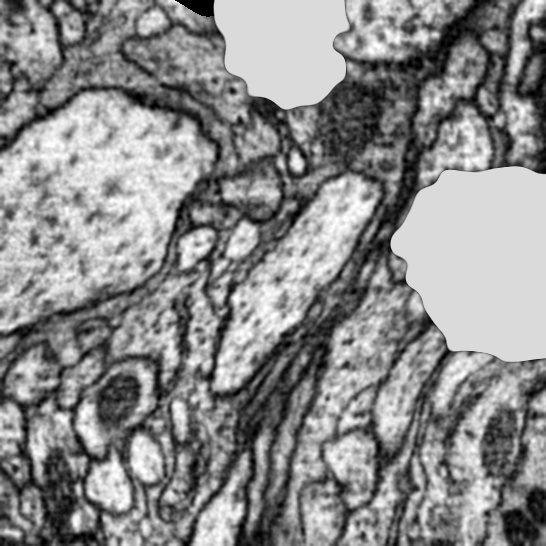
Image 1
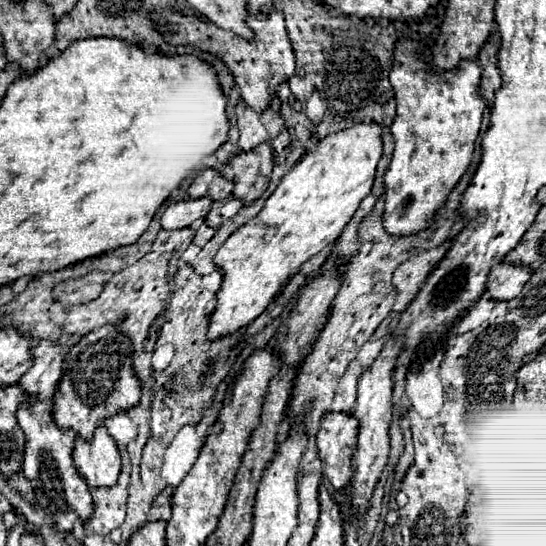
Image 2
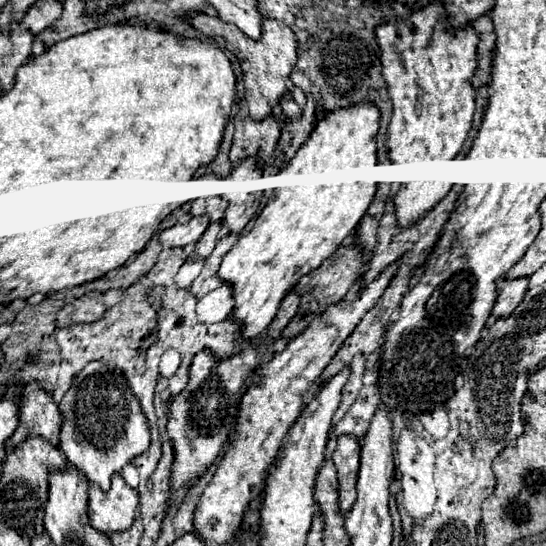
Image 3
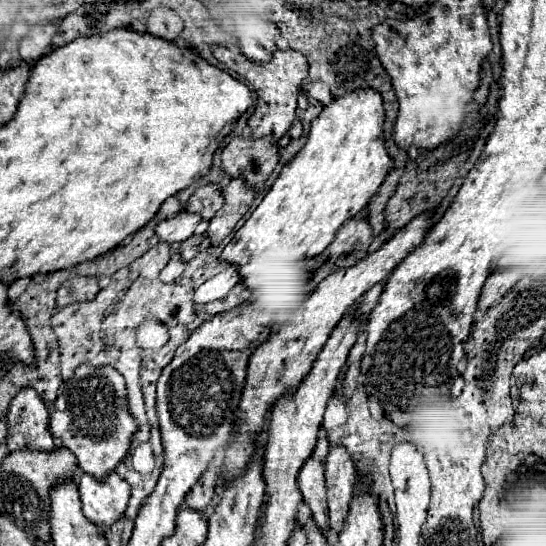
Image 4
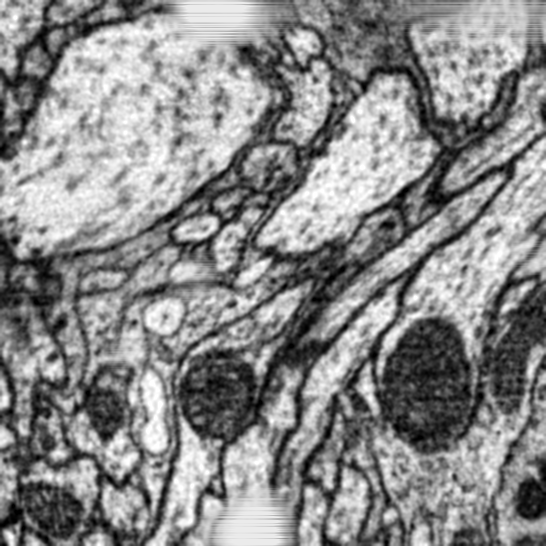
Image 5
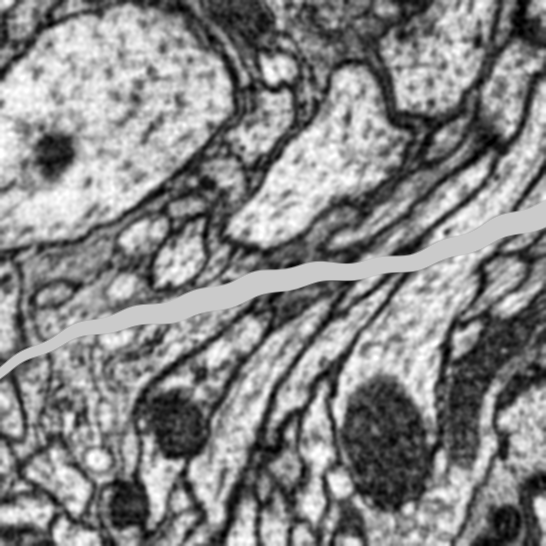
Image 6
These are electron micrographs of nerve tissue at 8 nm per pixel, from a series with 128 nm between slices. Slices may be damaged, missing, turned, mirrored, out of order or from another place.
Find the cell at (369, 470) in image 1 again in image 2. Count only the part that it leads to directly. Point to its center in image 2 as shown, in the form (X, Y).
(338, 432)

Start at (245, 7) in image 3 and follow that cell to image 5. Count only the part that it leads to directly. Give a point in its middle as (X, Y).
(304, 42)

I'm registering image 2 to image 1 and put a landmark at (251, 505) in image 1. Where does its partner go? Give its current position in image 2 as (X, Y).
(241, 472)

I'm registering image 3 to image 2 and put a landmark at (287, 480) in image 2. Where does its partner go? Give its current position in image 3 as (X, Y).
(304, 493)

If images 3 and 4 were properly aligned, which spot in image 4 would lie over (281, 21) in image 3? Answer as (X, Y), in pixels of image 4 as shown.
(284, 40)

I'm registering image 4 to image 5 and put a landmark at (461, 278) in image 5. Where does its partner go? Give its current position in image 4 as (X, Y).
(437, 273)

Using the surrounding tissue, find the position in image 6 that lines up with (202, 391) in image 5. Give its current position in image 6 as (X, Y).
(160, 423)

